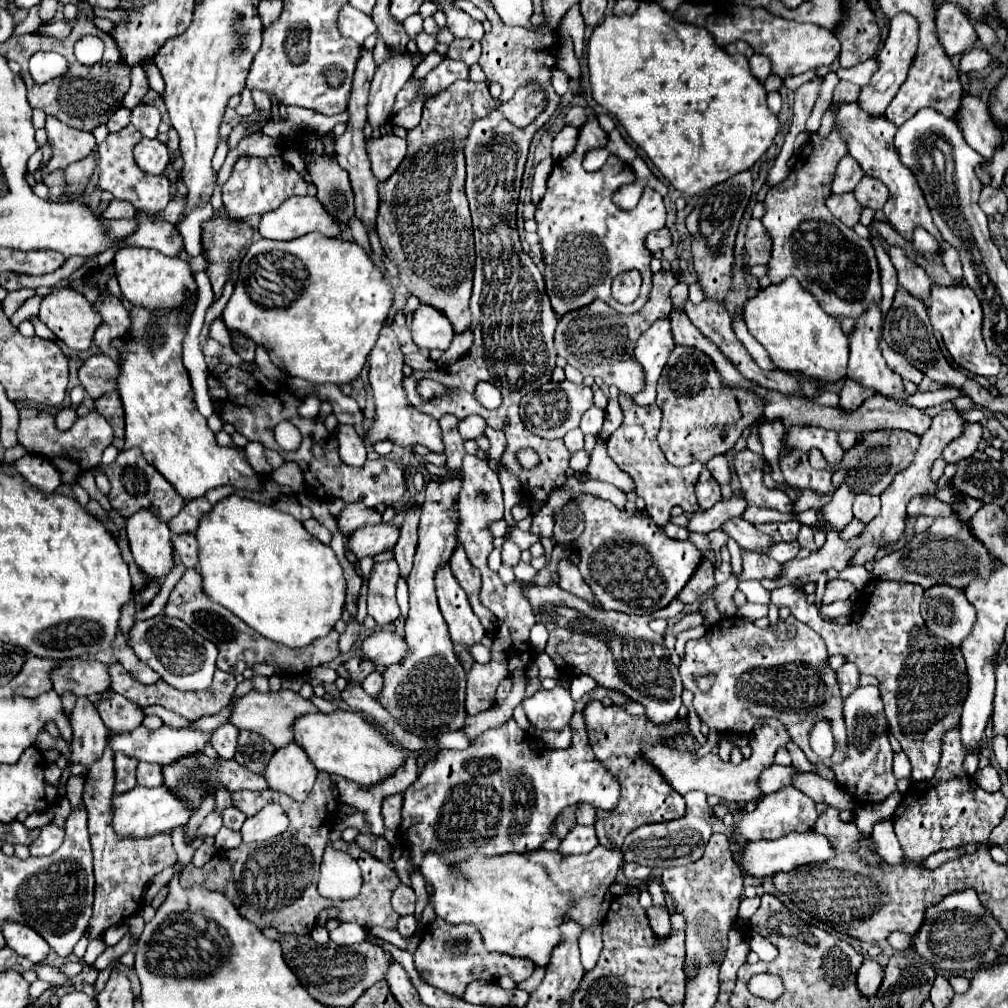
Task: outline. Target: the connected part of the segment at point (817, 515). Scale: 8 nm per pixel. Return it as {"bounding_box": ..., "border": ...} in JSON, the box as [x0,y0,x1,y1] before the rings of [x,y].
{"bounding_box":[798,485,854,547],"border":[[[840,485],[840,489],[834,493],[832,501],[820,509],[808,509],[798,513],[798,519],[806,525],[828,525],[828,529],[816,529],[816,545],[822,547],[826,541],[826,533],[828,531],[836,531],[842,533],[846,529],[846,525],[854,519],[852,515],[852,501],[854,501],[854,493],[850,491],[848,485]]]}

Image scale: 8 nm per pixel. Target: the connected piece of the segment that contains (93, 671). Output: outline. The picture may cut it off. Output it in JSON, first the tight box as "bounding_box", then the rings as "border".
{"bounding_box":[52,659,110,697],"border":[[[84,659],[62,661],[52,671],[52,681],[58,695],[62,695],[64,691],[74,691],[78,697],[82,695],[88,697],[110,689],[108,665],[100,661],[84,661]]]}

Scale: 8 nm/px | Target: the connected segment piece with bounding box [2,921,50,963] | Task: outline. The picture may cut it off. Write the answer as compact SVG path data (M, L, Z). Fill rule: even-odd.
M8 921L4 925L2 933L6 937L6 945L10 949L14 949L18 955L30 959L32 963L44 963L46 961L50 947L38 933L32 933L30 927Z

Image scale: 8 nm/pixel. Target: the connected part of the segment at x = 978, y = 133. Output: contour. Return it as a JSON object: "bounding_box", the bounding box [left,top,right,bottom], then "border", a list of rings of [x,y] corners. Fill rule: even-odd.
{"bounding_box":[958,95,1004,161],"border":[[[966,95],[962,101],[962,113],[958,125],[964,133],[966,143],[974,151],[978,151],[986,161],[990,161],[996,149],[1004,145],[1004,137],[998,131],[996,123],[992,121],[988,107],[972,95]]]}

